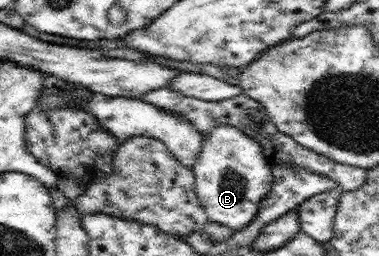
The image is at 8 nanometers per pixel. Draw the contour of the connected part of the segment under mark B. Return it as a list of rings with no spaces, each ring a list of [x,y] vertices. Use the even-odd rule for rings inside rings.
[[[213,127],[210,133],[203,136],[203,148],[192,169],[196,177],[196,196],[200,198],[207,221],[221,223],[237,232],[256,219],[260,204],[267,198],[273,185],[271,169],[259,141],[238,127]]]

